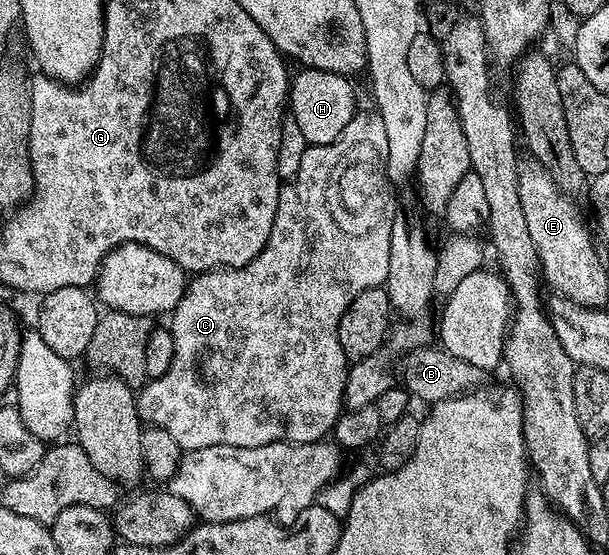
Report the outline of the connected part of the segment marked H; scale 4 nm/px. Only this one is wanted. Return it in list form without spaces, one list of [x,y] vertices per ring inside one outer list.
[[[298,69],[292,75],[289,83],[289,97],[287,110],[291,120],[299,128],[306,145],[322,146],[331,144],[338,139],[339,132],[351,124],[353,115],[358,113],[357,94],[348,77],[335,72],[323,72],[322,70]]]

